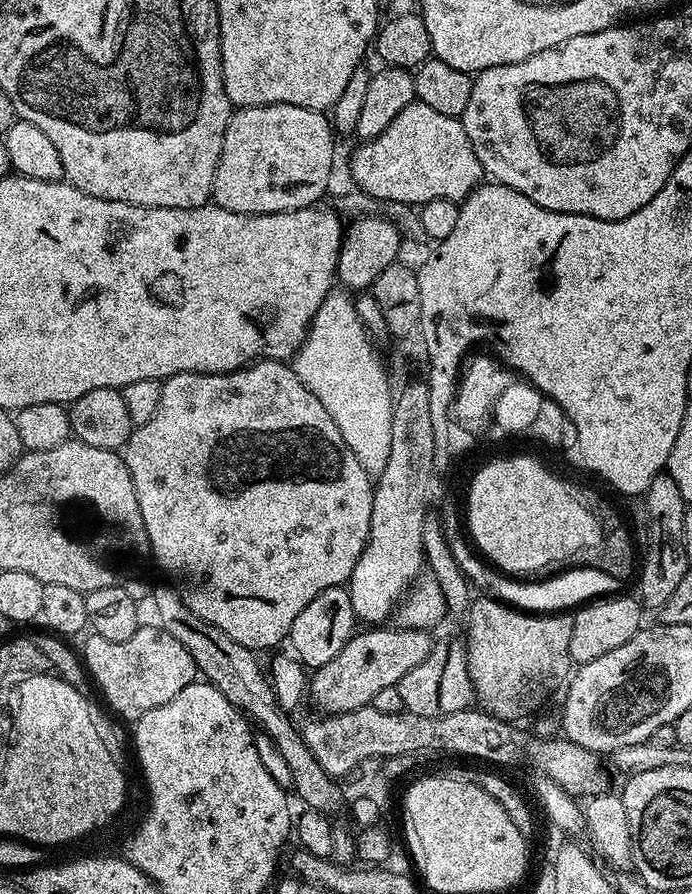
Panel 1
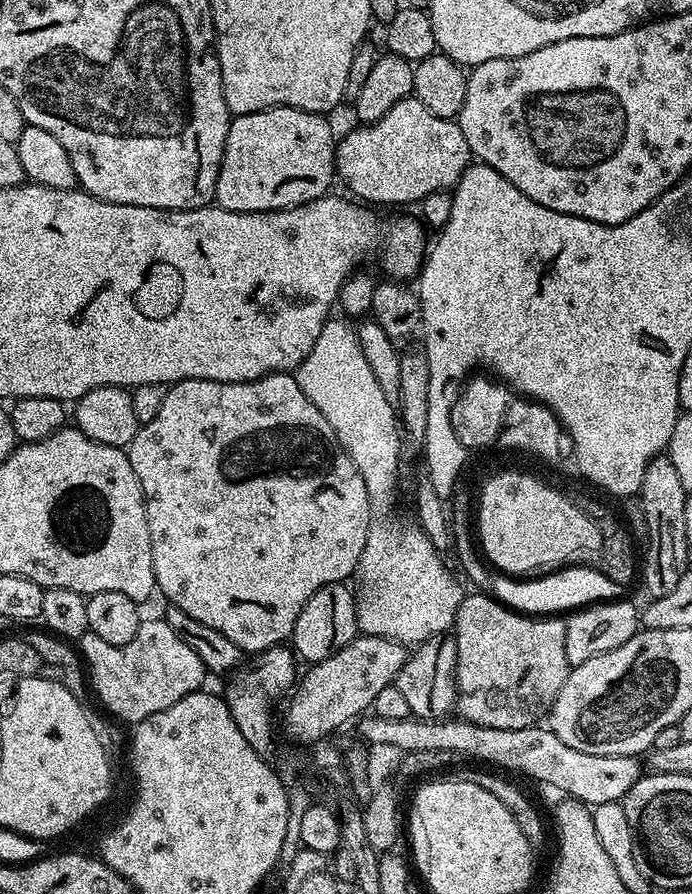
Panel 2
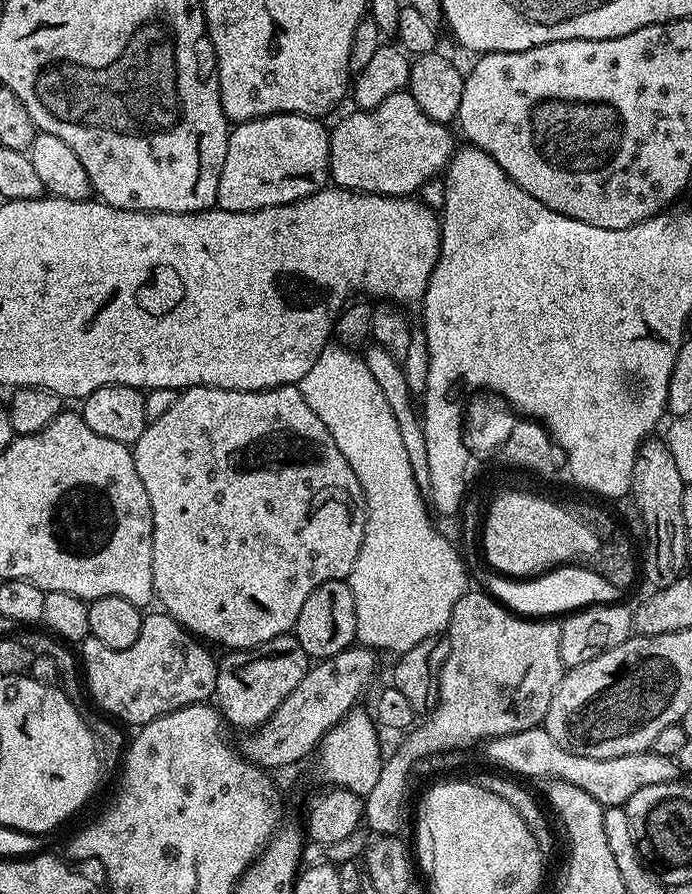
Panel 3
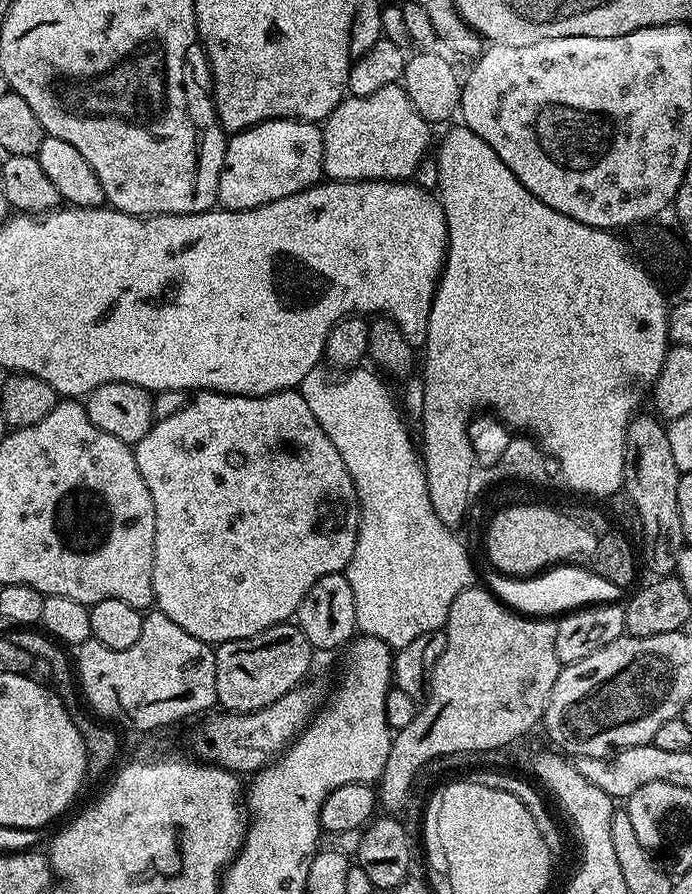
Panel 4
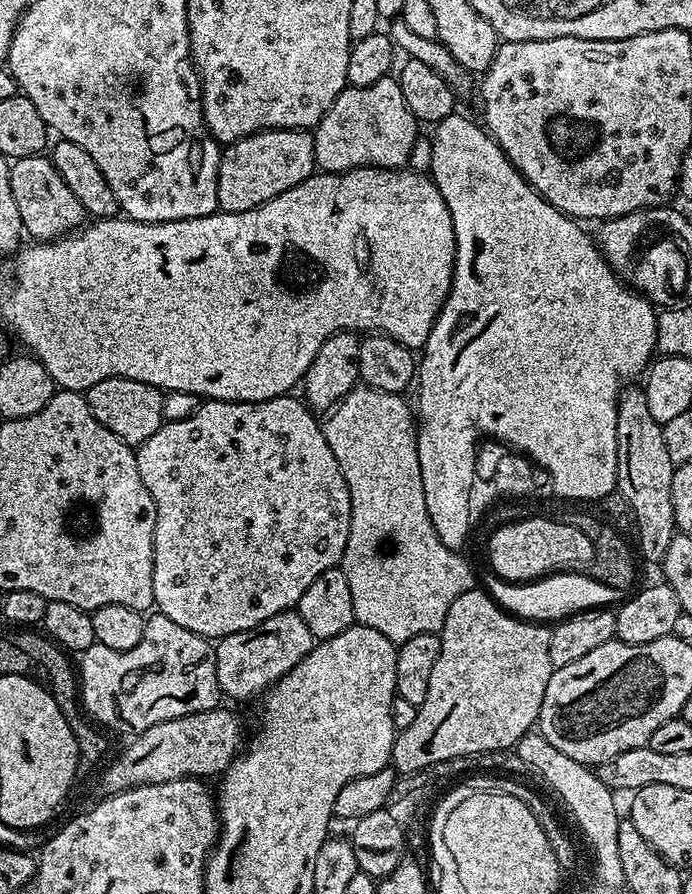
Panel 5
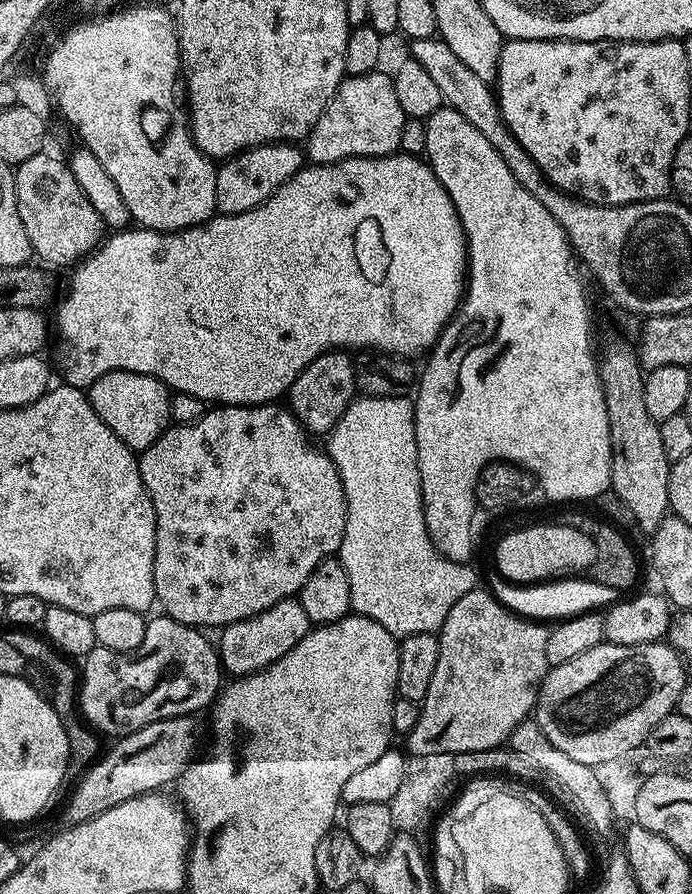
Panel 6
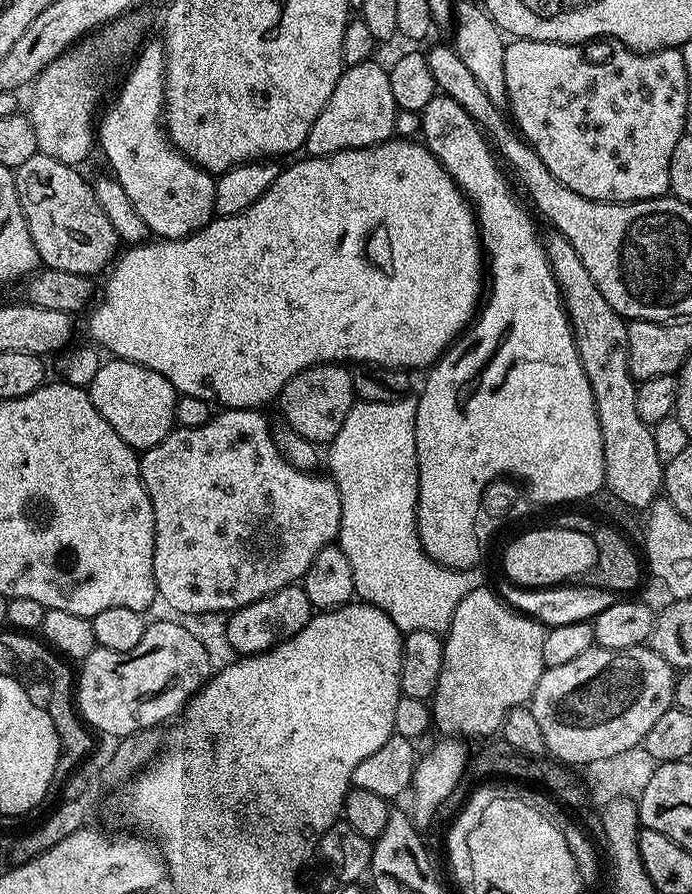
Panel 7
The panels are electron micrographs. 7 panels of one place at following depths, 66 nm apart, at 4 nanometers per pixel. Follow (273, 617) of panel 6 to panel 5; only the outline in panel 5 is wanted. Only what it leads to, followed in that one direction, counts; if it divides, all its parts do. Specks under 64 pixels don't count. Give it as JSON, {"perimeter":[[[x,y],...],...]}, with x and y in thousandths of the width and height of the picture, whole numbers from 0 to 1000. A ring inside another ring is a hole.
{"perimeter":[[[418,682],[384,691],[371,702],[350,705],[344,709],[322,711],[311,717],[312,753],[315,767],[325,780],[335,783],[358,783],[363,779],[380,780],[383,773],[400,765],[436,736],[448,732],[454,714],[432,683]]]}

